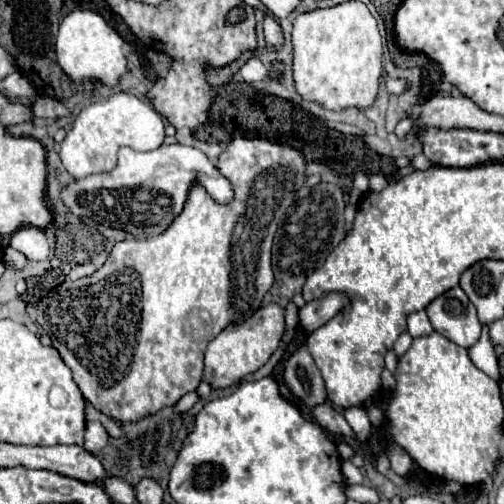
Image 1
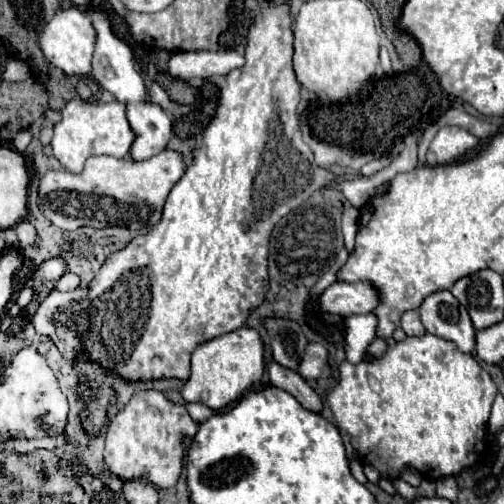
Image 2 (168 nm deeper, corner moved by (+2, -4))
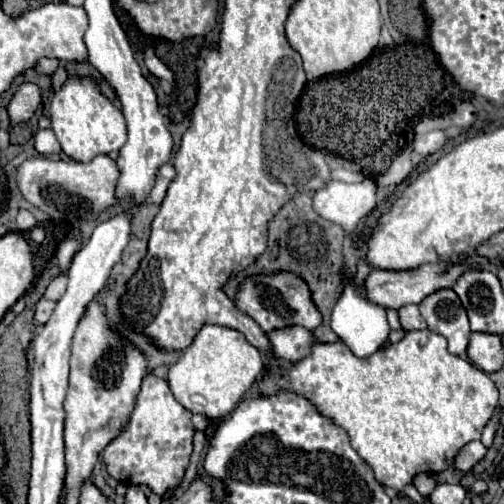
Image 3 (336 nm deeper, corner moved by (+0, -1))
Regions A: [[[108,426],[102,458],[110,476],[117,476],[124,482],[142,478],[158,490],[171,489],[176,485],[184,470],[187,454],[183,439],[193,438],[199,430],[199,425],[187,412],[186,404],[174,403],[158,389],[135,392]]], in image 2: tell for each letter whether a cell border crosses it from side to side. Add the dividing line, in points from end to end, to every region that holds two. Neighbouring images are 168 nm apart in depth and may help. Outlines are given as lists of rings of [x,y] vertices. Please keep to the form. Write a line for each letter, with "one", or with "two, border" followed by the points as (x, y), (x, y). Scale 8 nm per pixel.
A: one

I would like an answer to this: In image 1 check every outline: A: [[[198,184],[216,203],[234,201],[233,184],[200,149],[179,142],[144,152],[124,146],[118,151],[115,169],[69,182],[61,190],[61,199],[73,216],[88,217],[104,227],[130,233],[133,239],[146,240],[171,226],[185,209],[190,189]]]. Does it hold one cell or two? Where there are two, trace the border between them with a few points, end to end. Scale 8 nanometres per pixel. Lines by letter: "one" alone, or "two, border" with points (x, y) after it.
A: one

